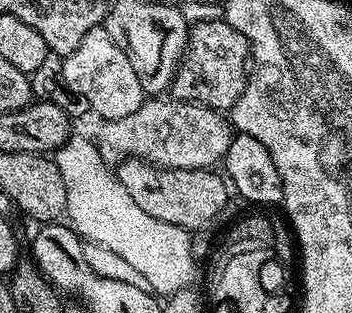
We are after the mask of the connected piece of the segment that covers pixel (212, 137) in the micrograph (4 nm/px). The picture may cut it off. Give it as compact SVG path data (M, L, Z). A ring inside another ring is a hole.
M170 97L148 98L141 105L141 109L129 113L129 117L109 119L102 126L99 135L97 134L97 142L101 157L107 164L118 165L125 159L144 159L147 163L153 163L157 167L189 169L190 171L211 169L222 164L233 134L231 120L224 112L214 111L212 107L204 107L198 101L172 99Z

